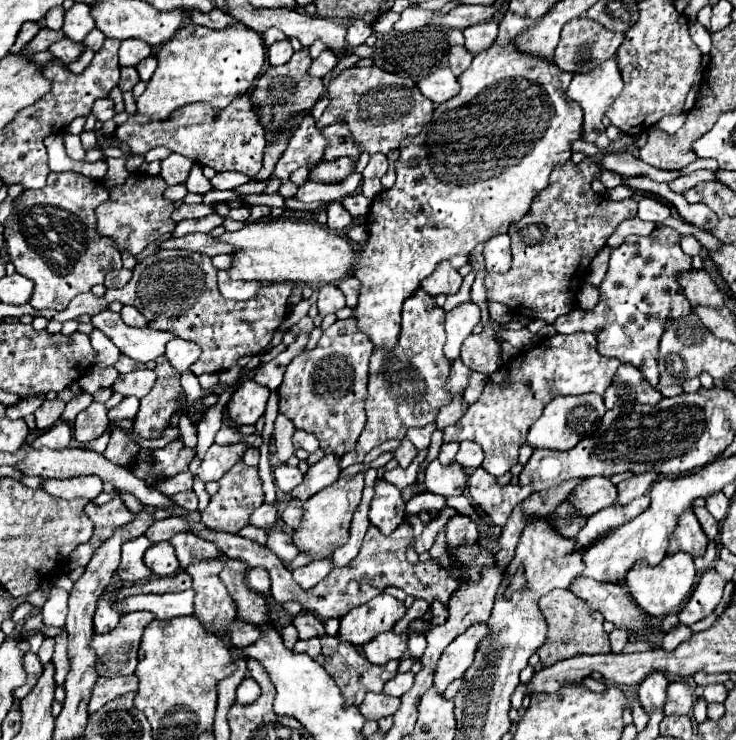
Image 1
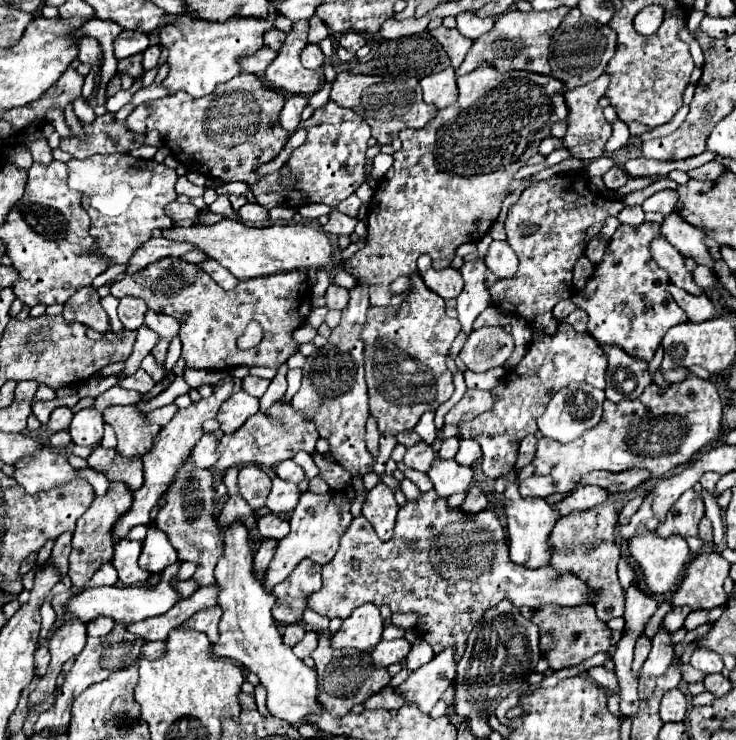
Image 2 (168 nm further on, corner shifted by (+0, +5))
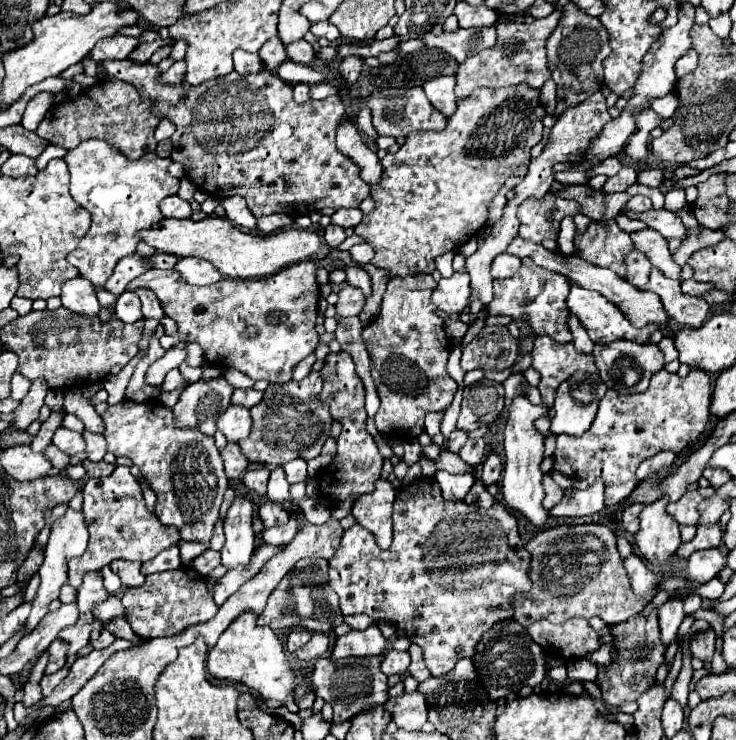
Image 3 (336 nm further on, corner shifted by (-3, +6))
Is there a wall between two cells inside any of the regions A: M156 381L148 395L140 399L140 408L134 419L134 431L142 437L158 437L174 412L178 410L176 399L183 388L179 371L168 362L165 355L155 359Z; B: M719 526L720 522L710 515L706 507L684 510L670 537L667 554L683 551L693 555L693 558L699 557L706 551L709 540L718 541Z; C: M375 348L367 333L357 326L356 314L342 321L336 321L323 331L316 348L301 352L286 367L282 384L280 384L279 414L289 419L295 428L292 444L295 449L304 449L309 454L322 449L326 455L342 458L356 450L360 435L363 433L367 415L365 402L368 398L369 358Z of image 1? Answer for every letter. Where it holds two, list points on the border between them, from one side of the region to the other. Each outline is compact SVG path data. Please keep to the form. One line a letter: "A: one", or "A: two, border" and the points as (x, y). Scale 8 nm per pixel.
A: one
B: two, border (693, 509), (693, 513), (708, 540)
C: two, border (295, 428), (301, 428), (310, 432), (317, 440), (319, 447)

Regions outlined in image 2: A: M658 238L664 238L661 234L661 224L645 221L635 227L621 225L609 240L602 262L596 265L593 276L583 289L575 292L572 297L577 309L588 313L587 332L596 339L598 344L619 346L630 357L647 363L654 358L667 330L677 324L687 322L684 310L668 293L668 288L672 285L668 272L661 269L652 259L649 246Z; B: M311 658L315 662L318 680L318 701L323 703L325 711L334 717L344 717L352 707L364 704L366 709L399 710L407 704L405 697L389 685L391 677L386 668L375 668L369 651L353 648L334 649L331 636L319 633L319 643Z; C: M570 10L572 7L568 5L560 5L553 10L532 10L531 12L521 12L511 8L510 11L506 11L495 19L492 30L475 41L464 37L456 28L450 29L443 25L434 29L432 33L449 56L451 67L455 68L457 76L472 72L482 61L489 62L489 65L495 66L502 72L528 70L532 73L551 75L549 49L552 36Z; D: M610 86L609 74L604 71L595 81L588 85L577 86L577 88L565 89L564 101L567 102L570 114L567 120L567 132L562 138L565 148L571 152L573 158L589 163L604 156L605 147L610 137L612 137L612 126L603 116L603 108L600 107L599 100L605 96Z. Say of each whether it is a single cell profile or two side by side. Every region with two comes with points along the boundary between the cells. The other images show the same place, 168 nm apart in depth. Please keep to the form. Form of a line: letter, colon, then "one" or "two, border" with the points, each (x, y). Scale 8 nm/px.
A: one
B: two, border (388, 685), (386, 684), (362, 703)
C: two, border (473, 41), (463, 60), (455, 68)
D: one

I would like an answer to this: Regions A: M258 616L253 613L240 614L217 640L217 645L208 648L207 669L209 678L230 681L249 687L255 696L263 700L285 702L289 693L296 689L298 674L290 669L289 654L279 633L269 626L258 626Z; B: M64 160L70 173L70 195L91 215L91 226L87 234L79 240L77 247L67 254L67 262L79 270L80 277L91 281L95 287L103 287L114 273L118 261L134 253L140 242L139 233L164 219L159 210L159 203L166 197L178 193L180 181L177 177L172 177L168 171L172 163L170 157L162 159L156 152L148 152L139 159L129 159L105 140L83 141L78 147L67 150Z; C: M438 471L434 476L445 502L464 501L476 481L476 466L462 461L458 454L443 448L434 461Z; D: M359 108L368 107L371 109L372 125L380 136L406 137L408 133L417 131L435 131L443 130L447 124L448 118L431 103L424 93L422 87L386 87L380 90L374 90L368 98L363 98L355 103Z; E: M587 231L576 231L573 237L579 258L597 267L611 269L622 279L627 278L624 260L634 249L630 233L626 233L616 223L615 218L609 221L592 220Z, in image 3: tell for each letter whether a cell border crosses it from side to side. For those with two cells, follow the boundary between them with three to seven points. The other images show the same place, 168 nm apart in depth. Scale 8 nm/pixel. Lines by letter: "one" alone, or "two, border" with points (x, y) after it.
A: one
B: one
C: two, border (438, 470), (446, 470), (451, 474), (471, 473), (475, 476)
D: one
E: one

